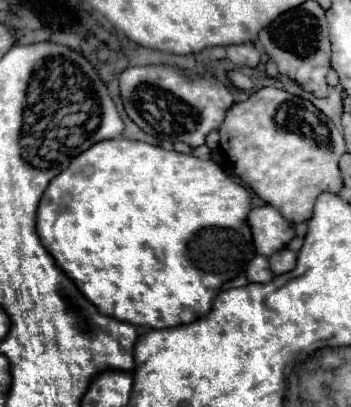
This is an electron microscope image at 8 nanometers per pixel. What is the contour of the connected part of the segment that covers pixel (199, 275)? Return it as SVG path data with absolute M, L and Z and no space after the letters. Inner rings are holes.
M113 138L93 144L89 150L81 152L77 158L71 160L69 168L57 174L37 210L37 234L41 238L41 244L47 248L47 252L55 258L57 266L75 282L75 286L85 294L85 298L97 306L97 310L105 316L111 316L121 322L129 322L133 326L149 326L149 328L173 328L185 322L193 322L207 314L211 310L211 302L217 294L217 290L223 284L223 272L225 282L243 274L243 264L247 266L249 260L255 256L251 232L247 226L247 214L251 210L251 196L249 192L231 180L215 162L211 160L199 160L189 154L179 154L175 150L163 150L159 146L151 146L137 140L125 140L125 138Z

